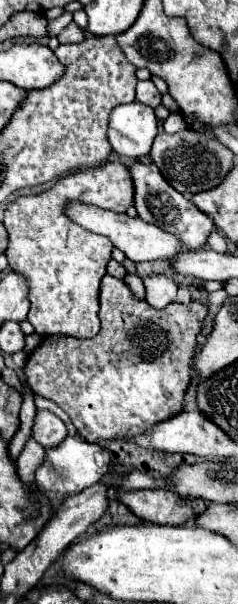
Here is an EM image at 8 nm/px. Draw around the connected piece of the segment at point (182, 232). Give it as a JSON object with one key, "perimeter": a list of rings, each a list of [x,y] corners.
{"perimeter":[[[136,163],[130,167],[130,175],[134,181],[134,207],[140,219],[154,223],[168,233],[174,233],[186,247],[200,249],[202,245],[206,245],[208,233],[214,229],[212,219],[194,203],[184,199],[176,189],[172,189],[154,163]]]}

